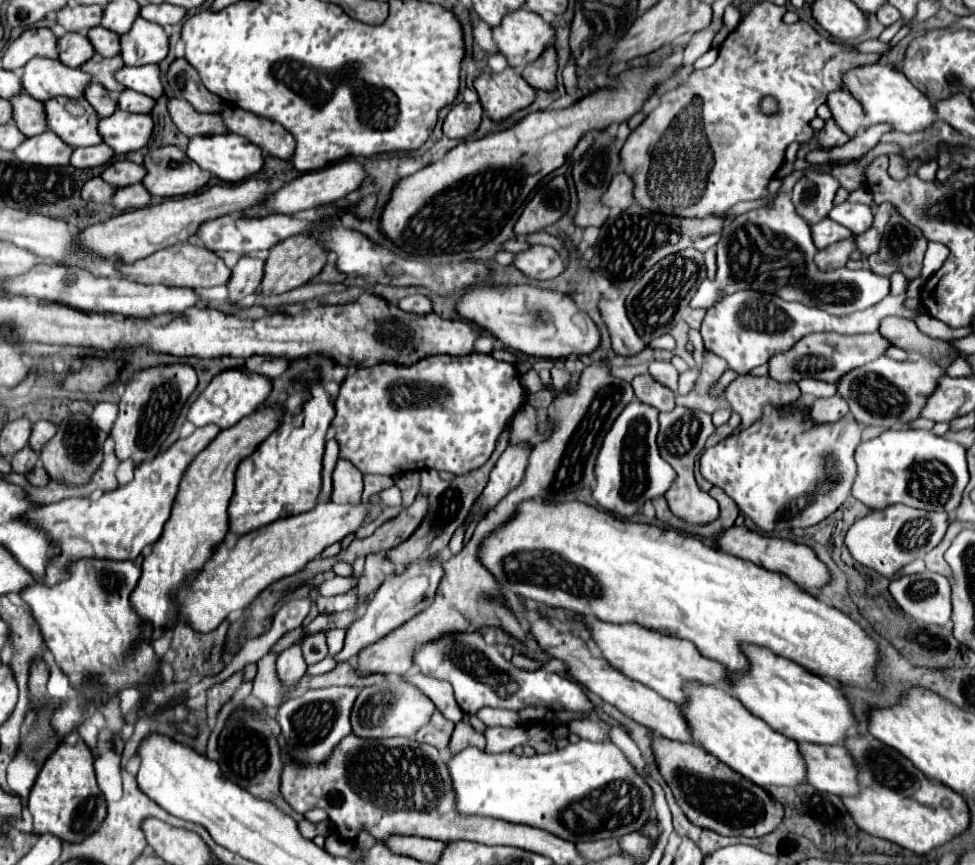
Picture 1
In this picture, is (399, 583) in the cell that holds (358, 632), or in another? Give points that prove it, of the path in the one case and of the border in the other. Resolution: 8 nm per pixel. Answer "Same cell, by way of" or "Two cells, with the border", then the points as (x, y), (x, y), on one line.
Same cell, by way of (379, 605)

